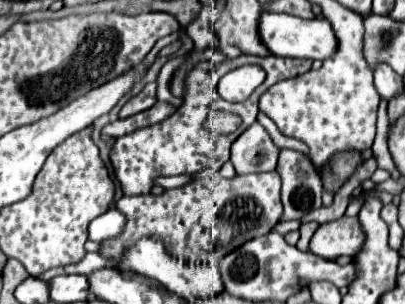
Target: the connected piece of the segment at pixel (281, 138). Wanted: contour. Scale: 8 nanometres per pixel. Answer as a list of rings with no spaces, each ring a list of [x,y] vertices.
[[[260,111],[258,113],[258,119],[256,119],[258,123],[262,123],[264,127],[266,127],[266,131],[270,133],[270,137],[272,137],[272,141],[280,147],[280,149],[294,149],[294,151],[298,151],[298,153],[302,153],[302,155],[306,155],[308,157],[308,147],[304,145],[304,143],[300,143],[300,141],[296,141],[296,139],[290,139],[290,137],[286,137],[286,135],[282,135],[280,131],[278,131],[278,127]]]

